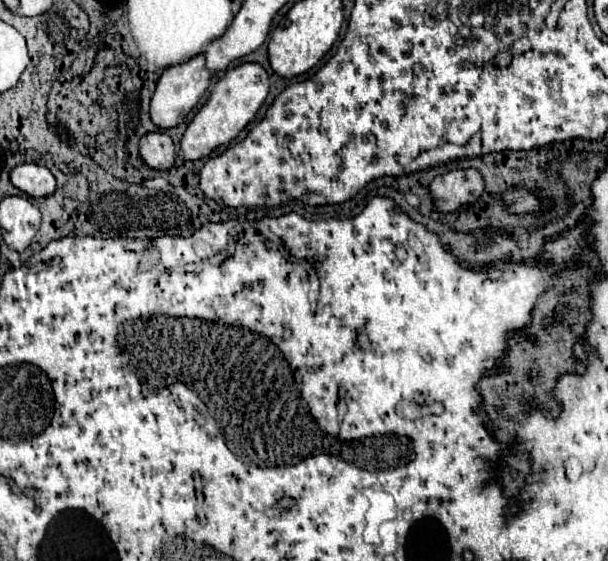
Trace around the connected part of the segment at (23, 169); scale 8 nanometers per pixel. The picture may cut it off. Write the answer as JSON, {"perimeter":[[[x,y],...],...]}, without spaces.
{"perimeter":[[[20,164],[10,172],[10,182],[32,198],[44,198],[54,192],[56,180],[48,168],[38,164]]]}

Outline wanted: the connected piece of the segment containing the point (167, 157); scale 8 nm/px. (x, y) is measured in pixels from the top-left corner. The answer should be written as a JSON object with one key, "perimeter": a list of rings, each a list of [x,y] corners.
{"perimeter":[[[150,132],[140,140],[142,160],[156,170],[170,170],[174,166],[174,144],[164,132]]]}

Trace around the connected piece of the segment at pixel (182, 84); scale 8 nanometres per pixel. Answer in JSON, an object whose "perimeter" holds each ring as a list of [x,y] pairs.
{"perimeter":[[[196,56],[180,66],[170,66],[164,70],[164,74],[160,76],[158,84],[156,84],[156,92],[152,96],[150,102],[150,118],[152,122],[160,128],[174,128],[178,122],[182,122],[182,118],[198,104],[198,100],[202,98],[202,94],[206,92],[210,84],[210,70],[204,64],[204,56]]]}

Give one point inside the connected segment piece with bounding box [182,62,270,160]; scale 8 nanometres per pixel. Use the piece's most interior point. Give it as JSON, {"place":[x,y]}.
{"place":[235,100]}

